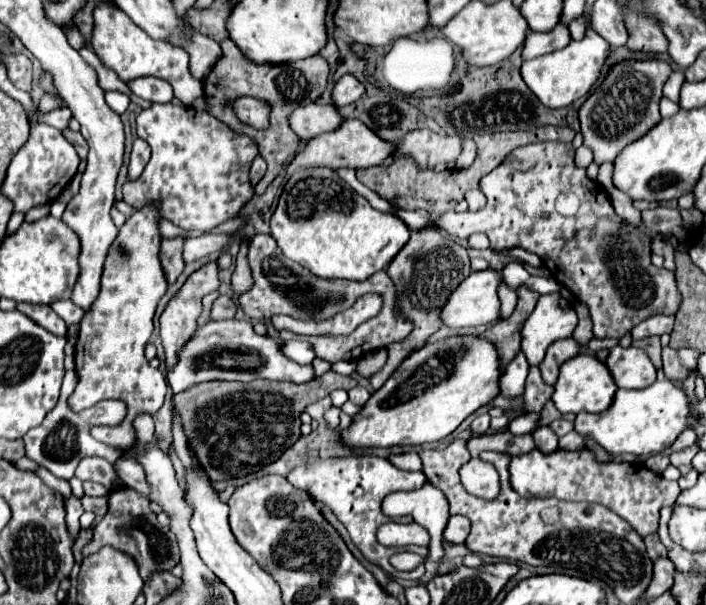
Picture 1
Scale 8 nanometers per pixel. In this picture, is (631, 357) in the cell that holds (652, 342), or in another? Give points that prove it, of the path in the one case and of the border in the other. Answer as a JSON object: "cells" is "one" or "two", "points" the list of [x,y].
{"cells":"two","points":[[632,346],[643,349],[643,351],[647,353],[649,359],[651,359],[653,365],[655,365],[655,367],[658,370]]}

